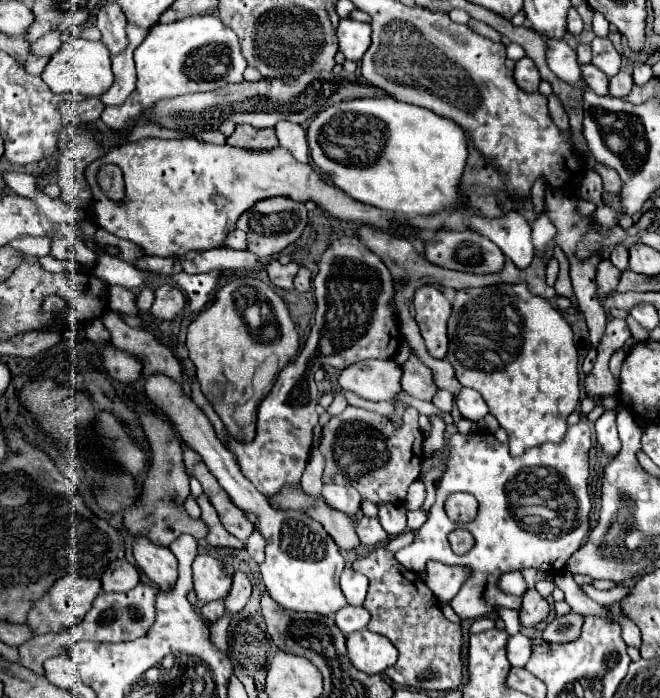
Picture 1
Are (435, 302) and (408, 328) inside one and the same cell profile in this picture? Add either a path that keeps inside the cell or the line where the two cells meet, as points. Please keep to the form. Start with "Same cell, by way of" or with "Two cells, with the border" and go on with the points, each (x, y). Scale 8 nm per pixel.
Two cells, with the border (425, 345), (420, 329), (417, 327), (414, 312), (412, 312), (414, 294), (418, 291), (418, 288), (425, 285), (435, 285), (442, 289)

